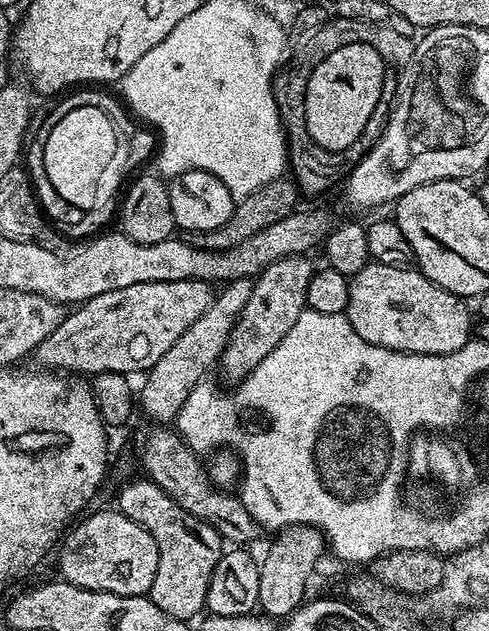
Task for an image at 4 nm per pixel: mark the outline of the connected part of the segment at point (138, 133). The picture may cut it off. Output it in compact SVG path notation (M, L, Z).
M85 87L82 89L74 90L70 92L61 103L57 104L53 109L49 110L47 115L44 117L41 125L38 125L34 128L30 139L28 140L24 155L23 161L25 164L25 170L31 179L32 187L35 191L51 191L53 188L52 182L49 181L47 172L45 171L44 165L44 153L45 153L45 142L48 141L49 133L52 131L52 127L57 125L58 121L61 121L62 118L66 116L67 113L73 112L75 109L79 108L95 108L101 109L101 113L105 114L105 117L108 118L110 125L112 127L117 127L117 145L119 146L119 151L123 151L123 167L119 167L119 181L121 183L115 183L115 189L117 191L111 191L111 195L107 195L107 199L103 199L103 203L98 205L98 212L101 215L111 218L116 214L116 211L119 207L119 202L121 199L121 192L130 176L134 167L137 166L143 159L147 158L150 151L156 148L157 141L154 137L154 134L143 128L142 126L137 127L128 117L128 112L124 107L124 104L116 97L116 99L103 92L106 90L98 89L95 87Z

